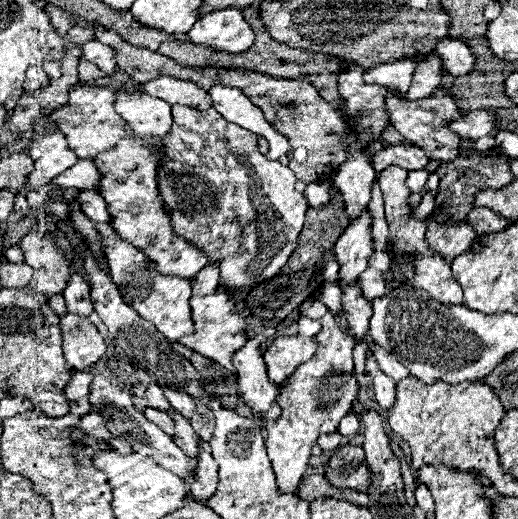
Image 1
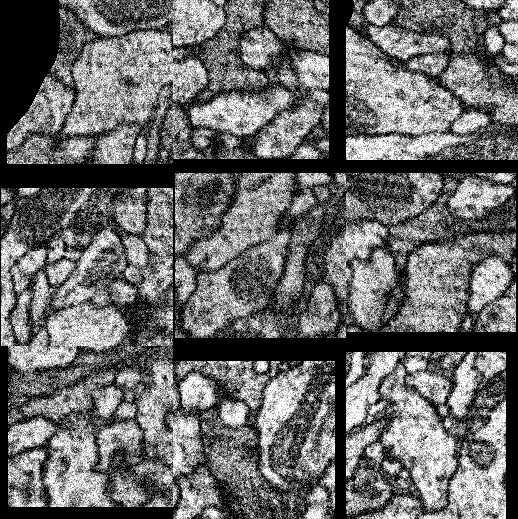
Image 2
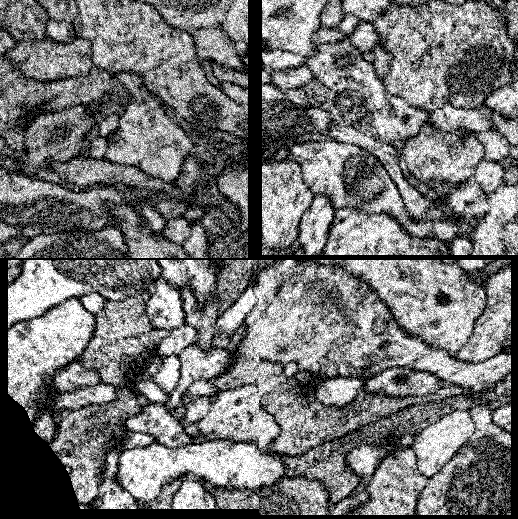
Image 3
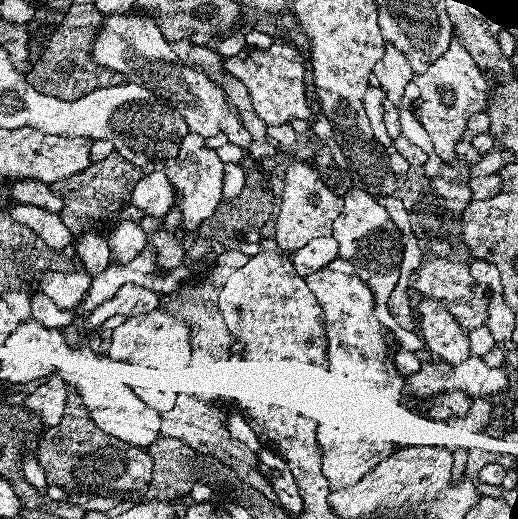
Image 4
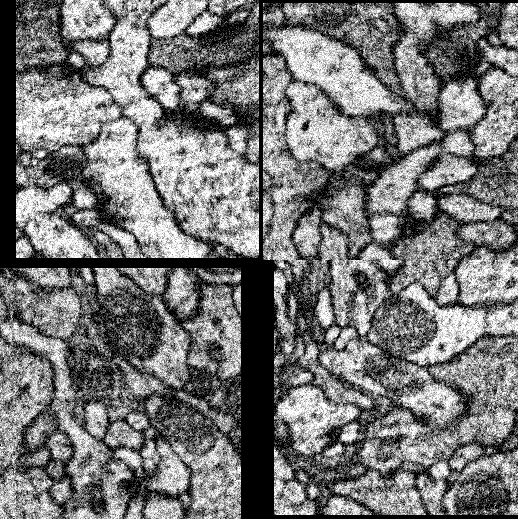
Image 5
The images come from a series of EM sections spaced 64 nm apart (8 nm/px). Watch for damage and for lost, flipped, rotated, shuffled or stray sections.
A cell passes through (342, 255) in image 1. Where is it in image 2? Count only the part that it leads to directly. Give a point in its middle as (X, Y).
(185, 454)

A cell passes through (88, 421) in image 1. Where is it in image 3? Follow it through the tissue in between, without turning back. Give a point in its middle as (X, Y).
(331, 14)

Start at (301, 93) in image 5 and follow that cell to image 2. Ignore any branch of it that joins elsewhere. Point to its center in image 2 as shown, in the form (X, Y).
(375, 293)

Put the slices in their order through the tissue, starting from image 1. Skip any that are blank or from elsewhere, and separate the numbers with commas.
1, 2, 3, 4, 5

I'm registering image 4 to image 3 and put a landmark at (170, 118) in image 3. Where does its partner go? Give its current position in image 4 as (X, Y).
(310, 86)

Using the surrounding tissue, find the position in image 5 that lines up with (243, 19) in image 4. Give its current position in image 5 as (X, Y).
(347, 459)

